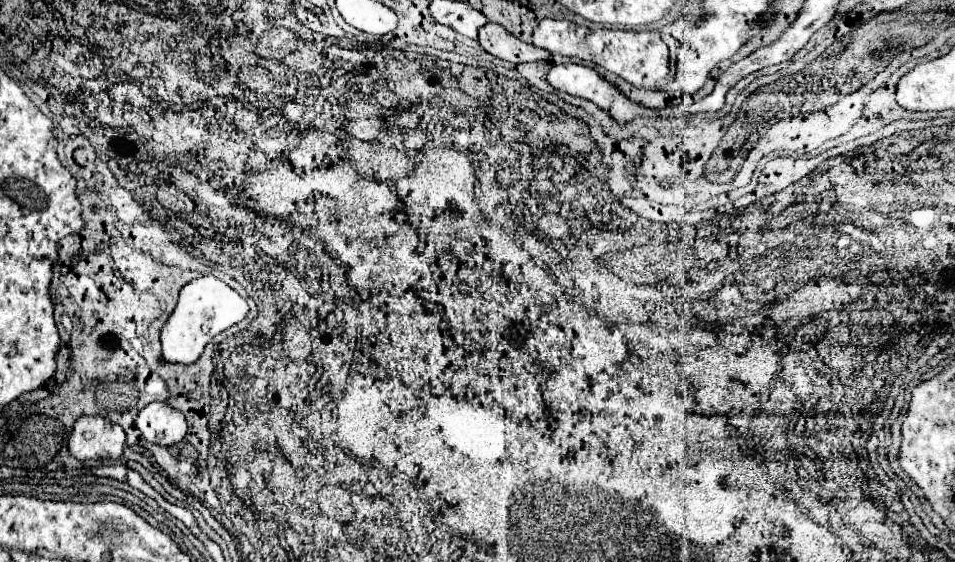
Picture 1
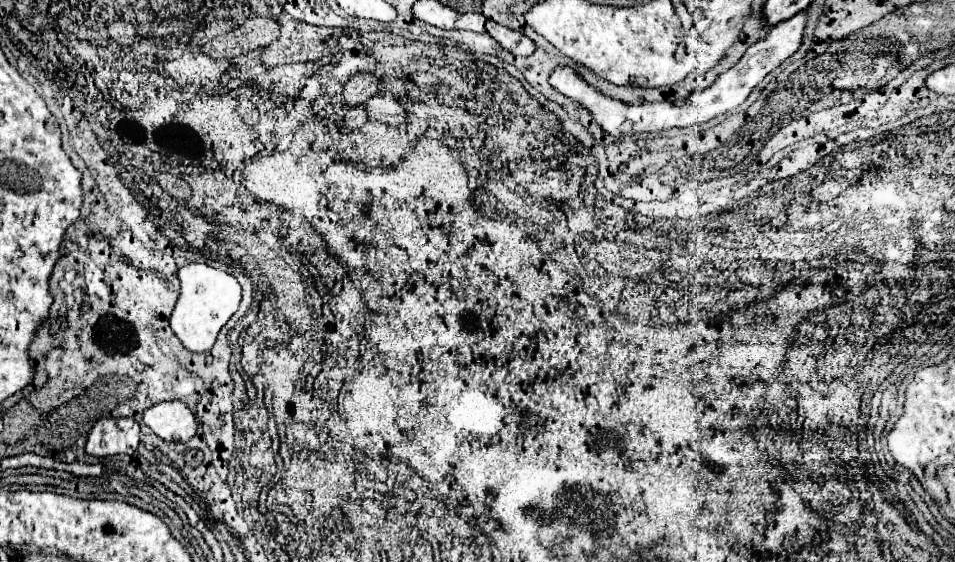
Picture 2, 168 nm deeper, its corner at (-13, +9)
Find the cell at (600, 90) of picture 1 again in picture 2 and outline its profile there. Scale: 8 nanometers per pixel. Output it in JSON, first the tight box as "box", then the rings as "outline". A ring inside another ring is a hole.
{"box":[550,11,808,135],"outline":[[[800,11],[794,17],[780,21],[776,27],[770,29],[770,33],[754,43],[744,57],[726,73],[722,73],[708,89],[700,89],[694,91],[690,97],[682,99],[682,101],[674,101],[674,103],[640,103],[640,105],[626,105],[618,99],[612,99],[604,93],[600,93],[594,85],[590,85],[588,81],[584,81],[572,67],[558,67],[552,75],[550,75],[550,85],[554,89],[558,89],[562,95],[580,101],[582,107],[586,107],[592,117],[602,125],[602,129],[606,133],[612,135],[632,135],[632,133],[648,133],[648,131],[662,131],[662,129],[670,129],[670,127],[688,127],[688,125],[702,125],[706,121],[710,121],[712,117],[718,117],[730,109],[740,107],[746,97],[750,95],[750,91],[772,71],[776,69],[784,59],[792,57],[800,45],[802,45],[802,33],[806,27],[806,19],[808,13]]]}

